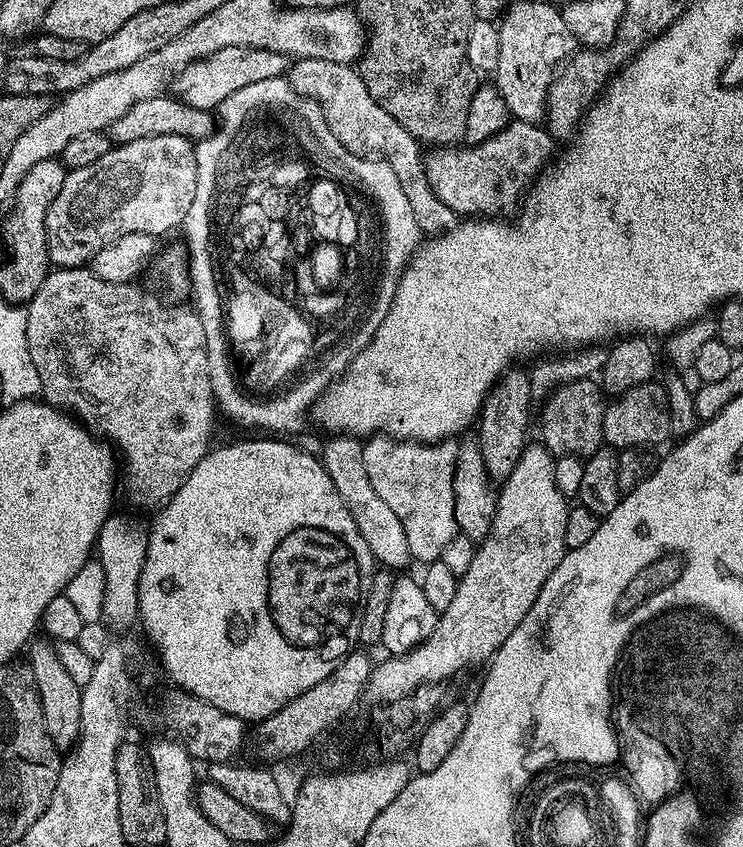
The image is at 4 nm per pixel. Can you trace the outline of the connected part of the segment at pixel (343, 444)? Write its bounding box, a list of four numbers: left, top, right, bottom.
[320,434,413,570]

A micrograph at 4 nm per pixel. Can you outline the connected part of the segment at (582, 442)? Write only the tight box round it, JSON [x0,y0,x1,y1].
[540,378,604,458]

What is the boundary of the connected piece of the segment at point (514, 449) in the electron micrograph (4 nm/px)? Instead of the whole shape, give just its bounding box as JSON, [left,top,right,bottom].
[478,366,534,482]

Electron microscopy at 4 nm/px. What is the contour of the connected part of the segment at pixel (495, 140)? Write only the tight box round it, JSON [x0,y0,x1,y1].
[423,119,554,218]

